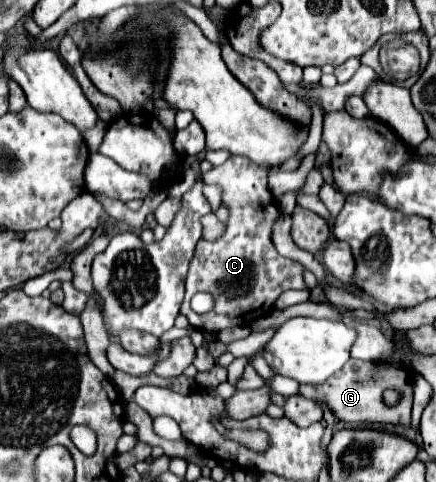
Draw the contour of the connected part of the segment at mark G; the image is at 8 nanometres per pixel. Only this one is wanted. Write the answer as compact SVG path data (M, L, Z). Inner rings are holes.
M351 359L325 387L301 387L301 395L313 401L327 401L329 409L335 413L339 421L345 421L349 425L361 425L361 423L401 423L409 425L411 423L411 403L413 403L413 385L411 385L411 375L405 375L399 367L389 367L381 379L373 381L373 367L369 367L369 361L357 361ZM385 389L395 389L401 393L401 399L397 405L385 405L383 401L383 391Z

